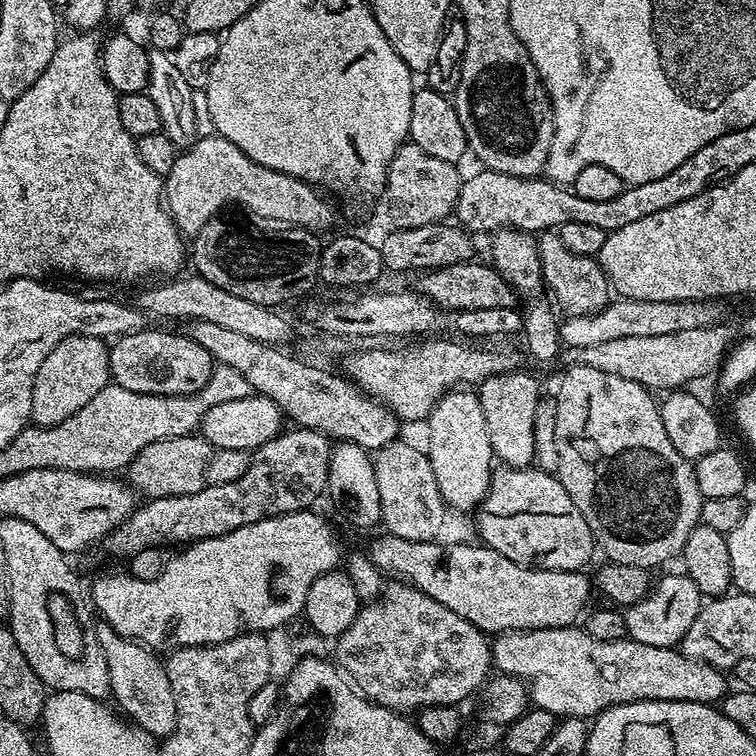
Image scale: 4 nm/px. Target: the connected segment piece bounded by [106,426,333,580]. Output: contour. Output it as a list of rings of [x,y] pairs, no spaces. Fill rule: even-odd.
[[[299,426],[281,431],[270,442],[255,449],[251,453],[252,461],[242,474],[242,478],[234,478],[234,482],[221,484],[205,484],[198,494],[182,494],[181,496],[163,496],[157,500],[149,499],[148,504],[141,503],[136,511],[128,517],[122,526],[118,526],[106,538],[108,552],[120,560],[132,560],[131,575],[142,577],[144,580],[154,578],[161,570],[162,556],[152,548],[160,548],[163,544],[187,546],[195,540],[218,538],[222,534],[230,534],[230,530],[238,530],[238,526],[250,526],[250,522],[262,522],[271,516],[281,516],[291,512],[302,512],[313,507],[312,504],[321,495],[325,495],[328,487],[328,467],[333,441],[323,432],[315,432]]]

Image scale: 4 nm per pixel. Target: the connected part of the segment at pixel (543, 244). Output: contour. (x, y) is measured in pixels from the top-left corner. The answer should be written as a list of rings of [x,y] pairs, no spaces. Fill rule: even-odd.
[[[556,230],[539,233],[536,245],[542,262],[542,274],[547,291],[558,308],[558,303],[560,303],[565,317],[590,316],[607,307],[610,301],[610,285],[608,276],[600,268],[599,259],[574,254],[574,250],[567,249],[565,243],[562,242],[559,231]]]

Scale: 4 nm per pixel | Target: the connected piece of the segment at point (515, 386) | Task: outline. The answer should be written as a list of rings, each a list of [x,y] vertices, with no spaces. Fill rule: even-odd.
[[[525,370],[503,372],[479,385],[482,414],[486,414],[486,430],[490,434],[493,457],[509,468],[527,468],[535,461],[534,408],[542,395],[540,384]]]

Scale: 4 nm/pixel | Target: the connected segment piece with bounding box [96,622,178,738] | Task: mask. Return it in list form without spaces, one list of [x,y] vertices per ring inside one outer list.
[[[97,623],[96,632],[98,646],[106,658],[112,687],[111,699],[116,700],[117,704],[115,707],[133,725],[148,732],[152,737],[163,738],[172,735],[172,731],[176,729],[178,710],[174,702],[174,690],[170,690],[170,678],[165,661],[161,657],[159,660],[153,649],[120,636],[108,624]]]

